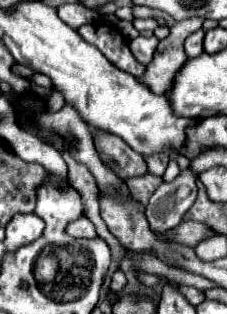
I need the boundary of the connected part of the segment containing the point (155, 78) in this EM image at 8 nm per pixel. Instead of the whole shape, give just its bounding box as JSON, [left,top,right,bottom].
[141,17,203,95]

